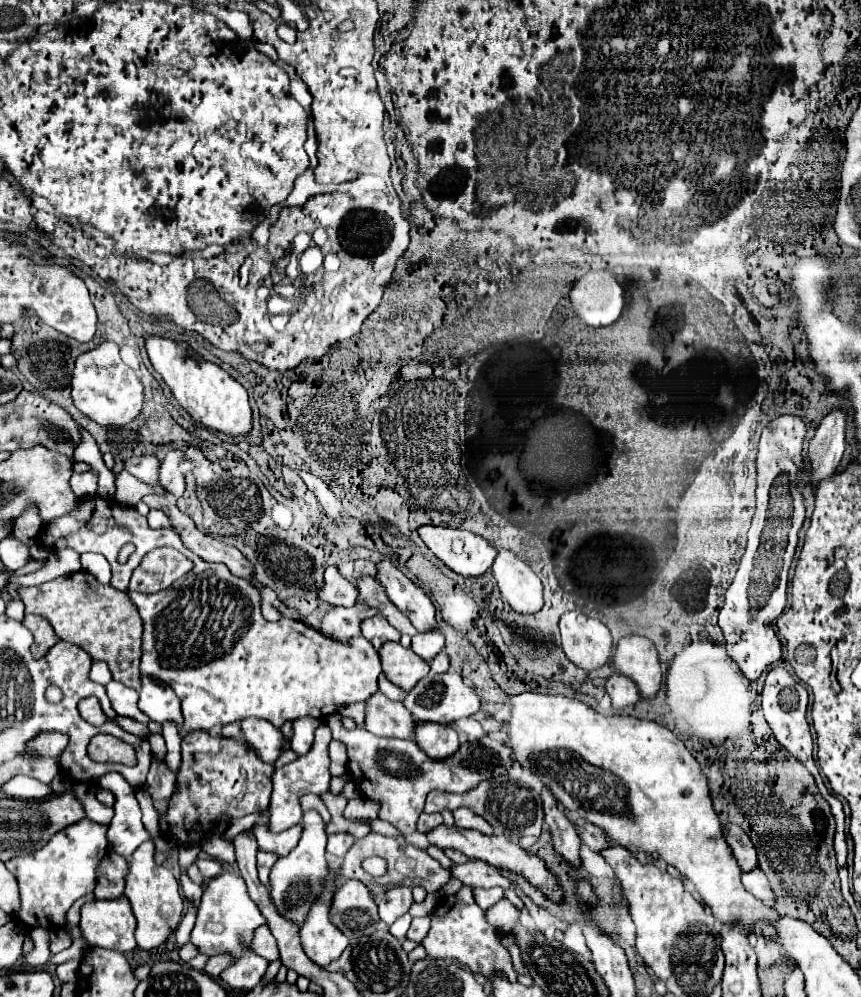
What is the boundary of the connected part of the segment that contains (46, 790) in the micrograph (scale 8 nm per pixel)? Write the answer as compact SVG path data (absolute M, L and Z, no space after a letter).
M28 776L12 778L8 784L4 784L4 792L8 796L20 798L20 800L46 800L48 796L54 794L48 784L42 784Z

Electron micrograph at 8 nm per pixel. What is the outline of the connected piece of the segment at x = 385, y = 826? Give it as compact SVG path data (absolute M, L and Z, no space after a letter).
M368 820L370 822L370 826L372 826L372 830L374 832L380 832L380 834L384 834L384 836L400 836L400 832L392 826L392 824L388 824L388 822L382 822L382 820Z

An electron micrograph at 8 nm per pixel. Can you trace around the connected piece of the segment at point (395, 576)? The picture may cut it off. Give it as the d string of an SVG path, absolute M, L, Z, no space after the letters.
M384 560L378 564L378 580L384 586L390 602L412 622L416 632L438 630L436 608L428 594L414 586L394 562Z

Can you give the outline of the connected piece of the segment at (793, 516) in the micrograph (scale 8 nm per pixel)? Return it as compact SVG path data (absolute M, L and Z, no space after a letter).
M780 416L762 430L758 468L758 504L752 526L748 530L748 546L740 560L734 582L726 590L726 602L720 610L720 628L726 640L728 656L738 664L748 680L756 680L766 666L774 664L780 654L780 640L772 630L772 622L786 606L788 570L798 544L798 530L804 522L804 498L800 494L796 474L804 468L802 440L806 424L798 416Z

